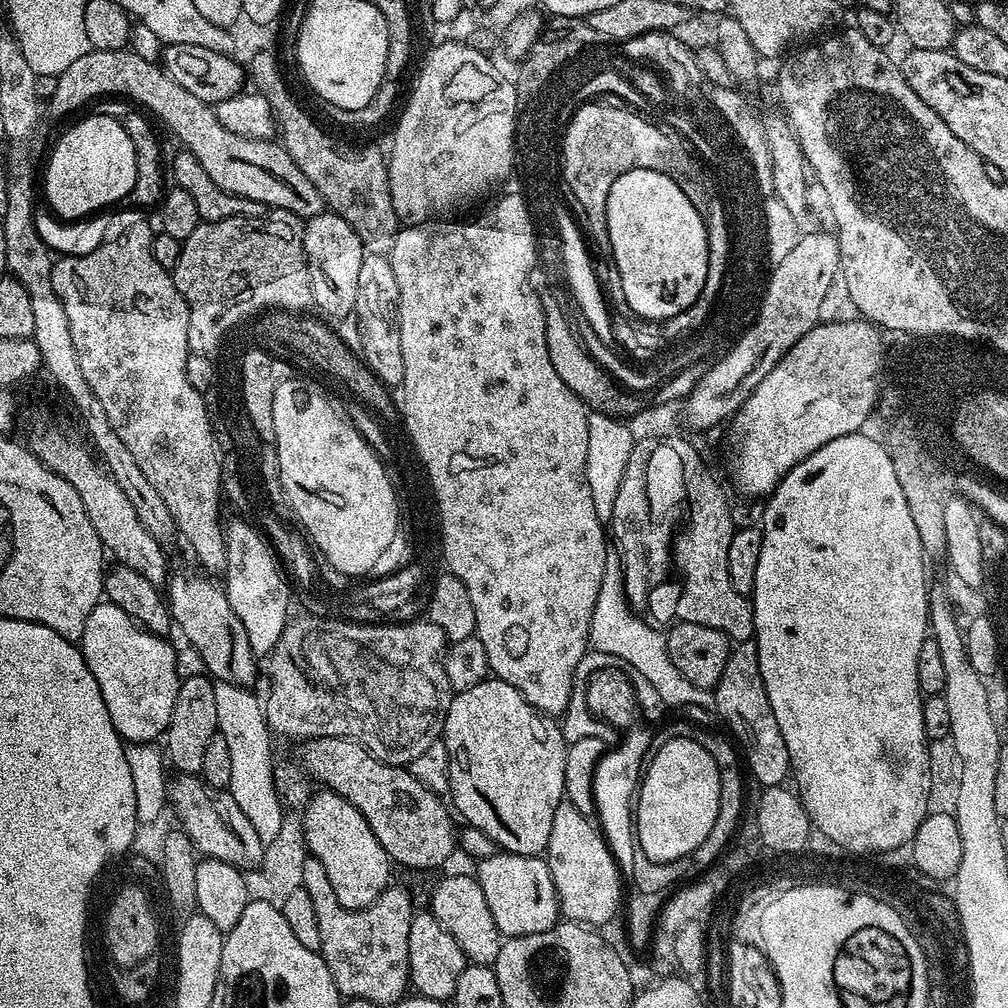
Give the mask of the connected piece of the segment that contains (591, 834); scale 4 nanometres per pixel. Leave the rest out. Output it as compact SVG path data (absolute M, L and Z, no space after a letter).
M562 802L558 810L554 810L554 826L550 826L546 859L560 911L569 921L601 926L616 916L615 912L620 908L621 869L608 848L604 833L589 817L578 814L572 804Z

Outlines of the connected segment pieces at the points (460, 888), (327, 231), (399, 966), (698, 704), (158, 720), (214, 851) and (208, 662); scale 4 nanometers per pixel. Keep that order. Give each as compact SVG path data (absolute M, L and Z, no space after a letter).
M475 875L448 876L436 884L432 892L430 911L434 918L462 946L465 957L473 964L495 965L502 937L494 922L494 914L490 914L490 906L486 906L486 894Z
M325 210L307 217L304 226L304 249L310 270L312 302L321 308L323 315L344 316L353 311L358 298L358 274L366 253L363 242L349 222L338 213Z
M311 858L302 863L301 882L314 905L318 930L322 930L319 953L324 957L341 997L366 998L378 1006L392 1006L397 1000L405 999L410 988L408 939L414 915L411 894L404 888L389 886L370 906L344 908L334 894L334 886L330 886L330 878L326 878L322 862Z
M612 550L606 554L602 586L598 590L594 614L590 618L588 643L591 651L614 654L614 658L622 658L624 665L629 664L634 666L634 670L639 670L645 676L646 682L650 682L650 686L658 690L658 698L662 698L665 706L672 707L673 704L680 708L683 704L689 704L692 708L713 707L713 693L709 689L692 685L670 660L670 654L667 653L667 635L630 607L624 594L624 570L620 567L620 557Z
M107 602L94 606L94 610L90 610L90 618L86 618L86 630L82 630L78 647L90 674L94 674L94 682L98 682L98 690L102 690L102 702L106 702L106 710L110 710L116 732L128 744L156 742L168 731L170 714L174 714L174 702L180 693L182 679L182 672L176 669L176 652L168 642L165 637L144 631L129 618L126 610Z
M180 774L167 785L167 803L170 812L180 819L179 827L190 838L190 842L196 848L201 857L210 860L221 860L227 864L233 864L241 870L258 869L263 862L265 845L260 839L257 830L250 824L250 818L239 809L238 803L229 794L217 794L204 783L196 774Z
M203 571L171 573L166 585L166 599L175 627L192 643L194 651L204 663L203 671L213 681L252 686L256 680L258 657L250 650L250 638L246 638L246 626L238 622L238 614L228 601L223 583L216 584L211 575Z

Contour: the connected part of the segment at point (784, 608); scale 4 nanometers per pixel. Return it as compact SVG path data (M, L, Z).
M859 434L839 436L826 442L793 466L767 497L762 531L762 554L758 554L758 570L754 574L750 597L754 616L754 639L762 682L766 686L778 730L782 730L782 738L790 754L790 776L793 781L796 779L795 791L803 800L808 800L808 812L811 816L816 816L816 824L831 840L841 840L847 848L892 848L894 842L915 836L918 826L929 815L930 741L922 726L924 696L918 686L918 650L930 632L930 587L924 581L926 555L923 539L918 536L906 497L902 494L897 475L894 474L889 449L883 443L871 441Z

